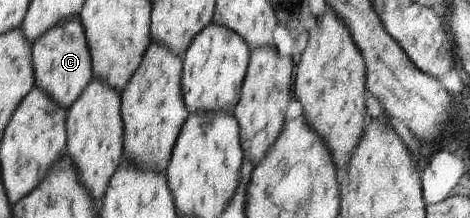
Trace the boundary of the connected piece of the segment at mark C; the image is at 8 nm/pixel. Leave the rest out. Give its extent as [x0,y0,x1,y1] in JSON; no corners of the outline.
[32,17,94,111]

